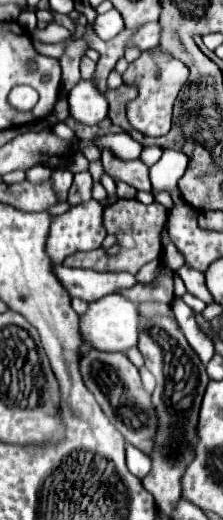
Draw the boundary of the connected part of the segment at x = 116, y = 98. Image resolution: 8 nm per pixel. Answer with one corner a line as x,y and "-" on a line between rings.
126,85
126,89
118,87
116,91
110,91
108,93
108,103
110,103
108,117
112,119
114,125
120,125
124,131
128,131
138,141
138,131
132,125
128,125
128,117
126,117
126,103
132,101
136,95
138,91
132,85

